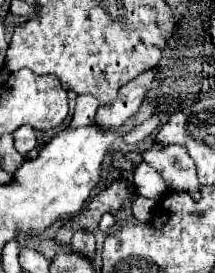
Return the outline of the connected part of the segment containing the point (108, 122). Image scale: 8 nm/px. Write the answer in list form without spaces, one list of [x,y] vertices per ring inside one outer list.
[[[153,67],[145,73],[141,73],[139,77],[135,77],[133,81],[129,81],[127,85],[123,85],[123,89],[119,89],[119,97],[115,101],[111,101],[111,105],[101,105],[97,109],[95,123],[103,125],[103,127],[123,125],[133,113],[137,113],[147,91],[153,87],[155,77],[157,77],[157,69]]]

